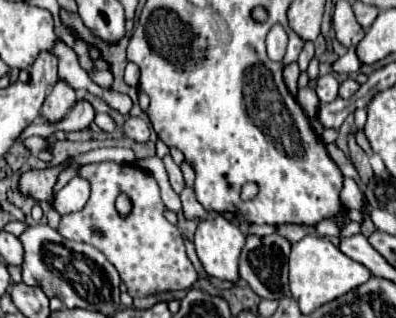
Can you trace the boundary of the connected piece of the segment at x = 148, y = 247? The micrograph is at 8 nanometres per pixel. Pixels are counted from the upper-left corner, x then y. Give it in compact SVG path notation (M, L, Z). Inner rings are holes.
M105 161L105 163L89 163L89 165L77 167L77 177L89 179L91 197L89 197L89 203L83 207L83 211L69 213L69 215L63 215L61 217L61 223L59 223L59 229L57 231L65 239L89 243L95 249L99 249L115 265L115 269L119 271L121 281L127 285L127 291L129 291L131 297L145 297L145 295L153 295L157 291L189 289L189 287L193 287L193 283L197 281L197 271L195 271L193 263L189 261L189 257L185 253L185 243L181 239L181 233L177 231L175 225L171 225L163 217L165 205L163 205L163 201L159 197L159 185L157 185L157 181L147 171L141 171L141 167L137 167L133 163L119 165L119 163ZM121 191L127 193L131 197L131 201L133 201L133 211L125 219L119 217L117 209L115 209L115 197ZM91 229L99 229L101 235L93 235Z

